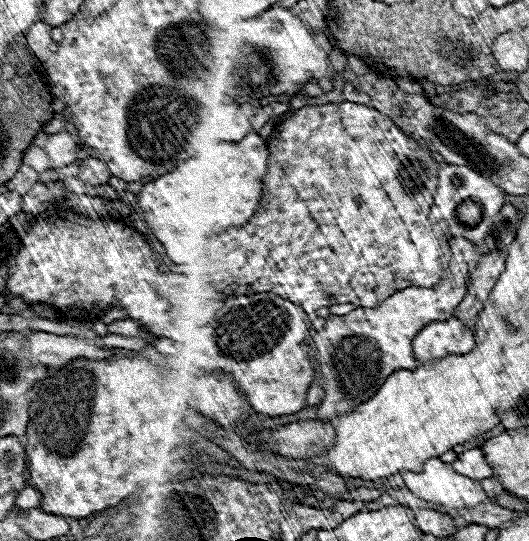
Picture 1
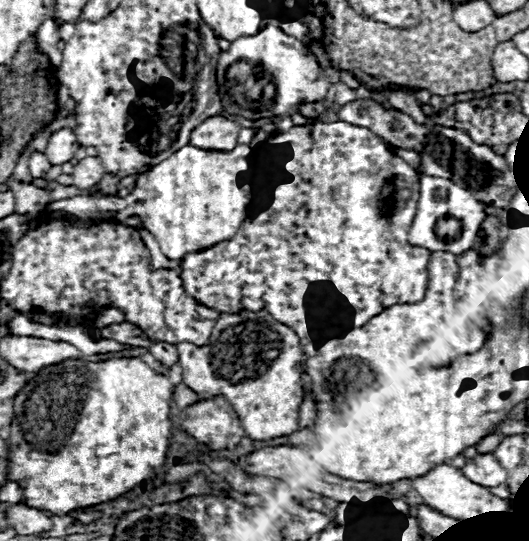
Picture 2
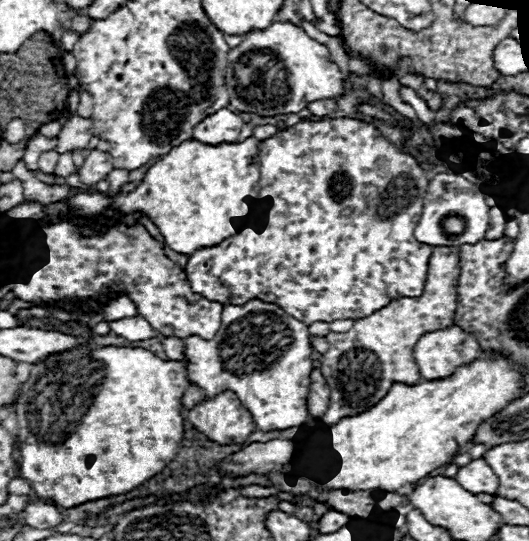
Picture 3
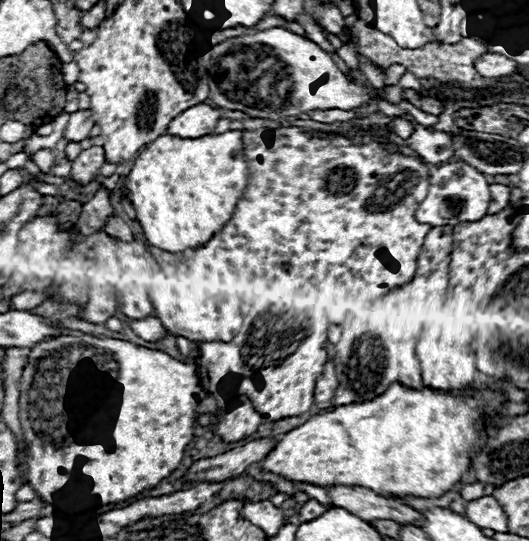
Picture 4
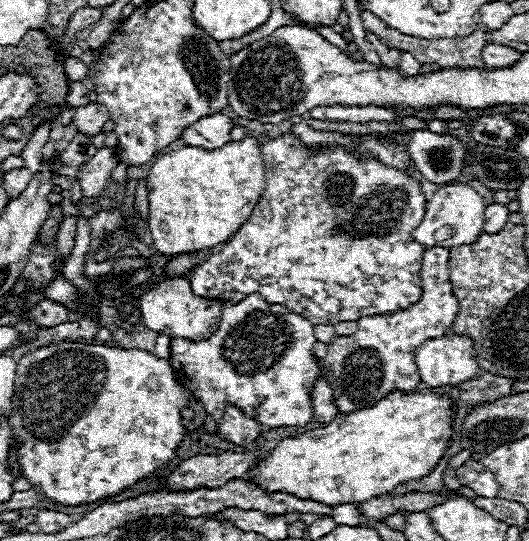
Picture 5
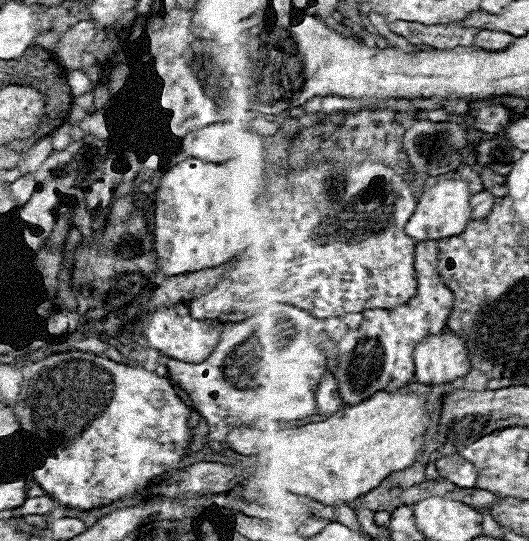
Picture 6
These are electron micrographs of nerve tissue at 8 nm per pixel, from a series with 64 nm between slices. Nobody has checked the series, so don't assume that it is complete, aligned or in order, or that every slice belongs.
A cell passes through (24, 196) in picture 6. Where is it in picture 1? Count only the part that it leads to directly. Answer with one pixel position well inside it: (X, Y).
(7, 208)

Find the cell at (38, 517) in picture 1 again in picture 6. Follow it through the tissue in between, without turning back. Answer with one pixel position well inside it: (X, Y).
(66, 528)

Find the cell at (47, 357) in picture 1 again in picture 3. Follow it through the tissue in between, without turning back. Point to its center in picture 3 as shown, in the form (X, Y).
(27, 346)

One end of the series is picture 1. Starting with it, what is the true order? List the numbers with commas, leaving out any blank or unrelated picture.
1, 2, 3, 4, 5, 6

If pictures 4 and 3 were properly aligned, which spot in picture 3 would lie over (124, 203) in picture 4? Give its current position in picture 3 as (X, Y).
(138, 211)

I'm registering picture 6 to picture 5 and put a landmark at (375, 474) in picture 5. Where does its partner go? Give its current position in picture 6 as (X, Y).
(364, 470)

